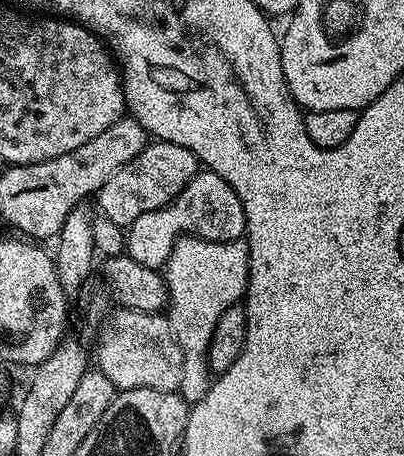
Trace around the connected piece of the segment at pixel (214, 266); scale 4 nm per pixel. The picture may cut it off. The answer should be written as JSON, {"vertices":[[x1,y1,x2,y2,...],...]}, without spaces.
{"vertices":[[194,236,180,237,165,267,167,283,166,317,171,319,177,344,181,348,181,384,177,393,189,404,197,403,209,392,213,374,208,369,207,349,218,320,230,306,240,305,247,293,249,252,243,240,210,242]]}

